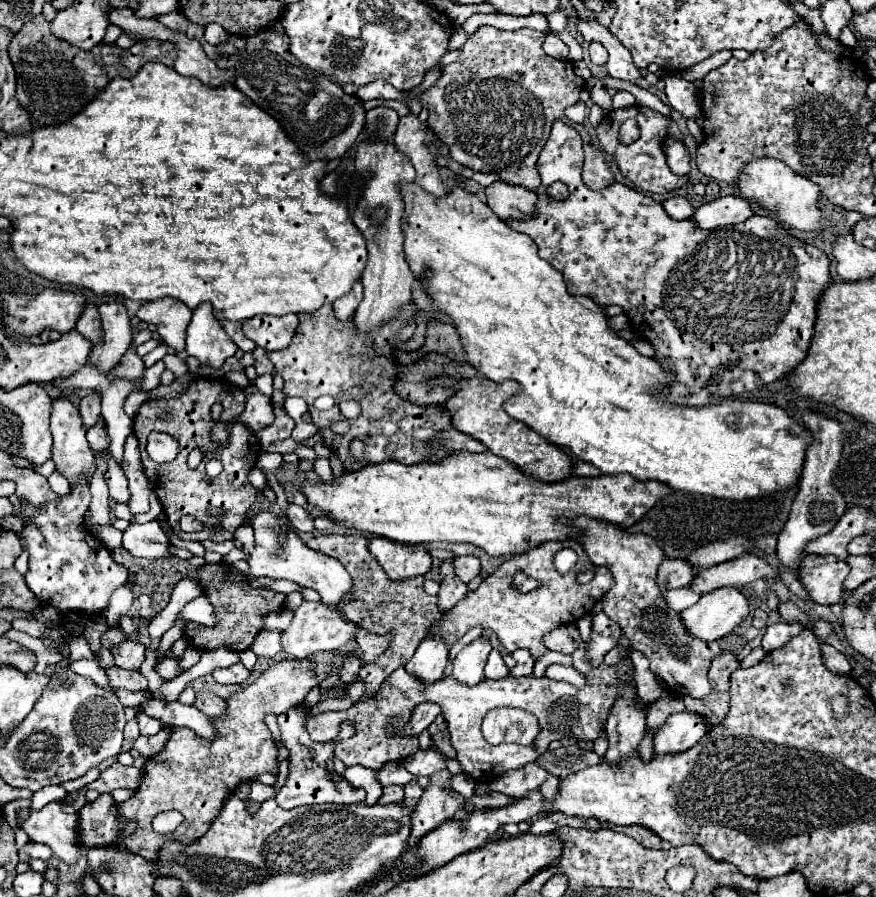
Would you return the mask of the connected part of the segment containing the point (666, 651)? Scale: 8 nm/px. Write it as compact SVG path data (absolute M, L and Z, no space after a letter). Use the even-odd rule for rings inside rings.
M578 517L572 523L584 531L578 541L584 545L590 561L594 565L608 567L616 581L616 585L602 597L602 611L622 627L624 637L632 643L632 647L646 655L646 659L650 661L650 671L660 677L674 695L690 695L696 699L708 695L712 687L706 675L710 669L710 661L722 653L720 643L726 641L732 647L742 647L746 645L746 639L742 635L730 633L718 641L702 643L702 639L692 639L692 635L688 635L680 613L670 609L664 601L666 589L656 583L658 565L666 559L666 555L652 537L632 535L610 523L594 521L588 517Z

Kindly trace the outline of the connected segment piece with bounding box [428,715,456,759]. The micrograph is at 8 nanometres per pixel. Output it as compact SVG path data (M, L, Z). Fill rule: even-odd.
M438 715L434 719L434 723L428 727L430 735L432 735L432 741L436 745L436 749L442 753L444 759L454 759L456 757L456 751L450 743L450 735L448 735L448 729L446 729L446 721L442 715Z

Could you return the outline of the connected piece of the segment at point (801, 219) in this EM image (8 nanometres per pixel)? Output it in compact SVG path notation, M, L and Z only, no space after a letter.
M756 159L752 161L740 175L738 189L744 199L754 201L762 209L776 213L782 223L796 231L822 231L830 229L834 223L830 217L824 215L824 211L818 207L820 201L820 189L810 179L804 179L802 175L794 173L790 167L786 167L782 161L776 159Z

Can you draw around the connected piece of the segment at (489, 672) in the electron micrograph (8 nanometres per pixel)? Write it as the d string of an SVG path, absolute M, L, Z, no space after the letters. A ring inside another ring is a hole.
M492 649L490 651L490 657L488 657L488 663L486 663L484 675L486 675L486 679L504 679L504 677L508 677L508 667L506 667L504 659L500 657L498 649Z

